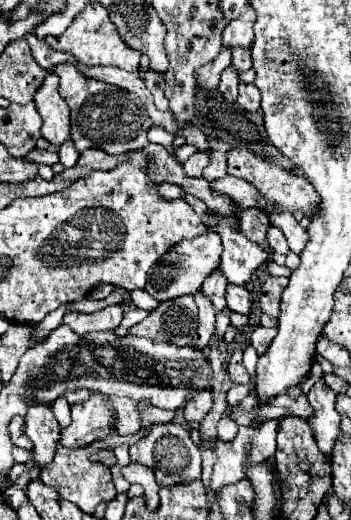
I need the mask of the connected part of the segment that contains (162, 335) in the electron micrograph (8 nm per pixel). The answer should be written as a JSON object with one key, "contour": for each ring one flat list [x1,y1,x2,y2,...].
{"contour":[[182,295,160,303,144,321,130,329,130,335,148,337,152,341,172,341,174,345,188,345,196,335,198,307,192,295]]}

